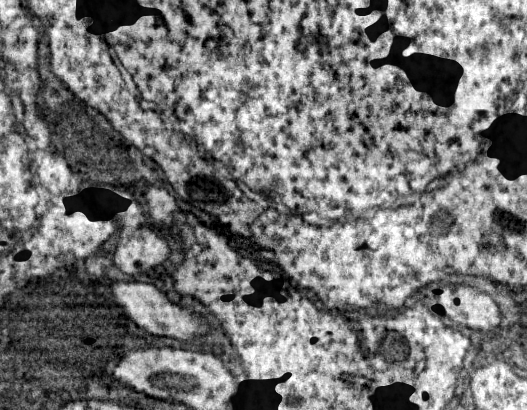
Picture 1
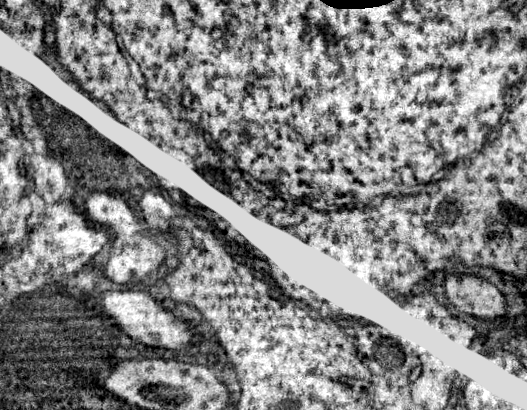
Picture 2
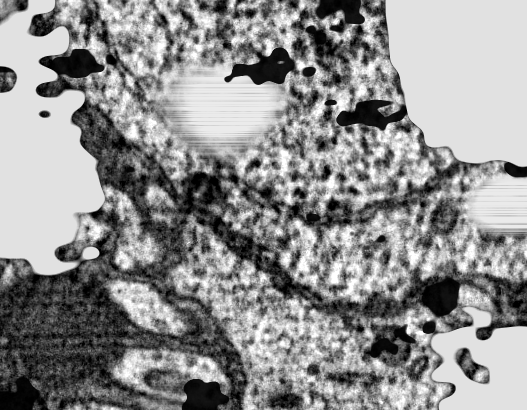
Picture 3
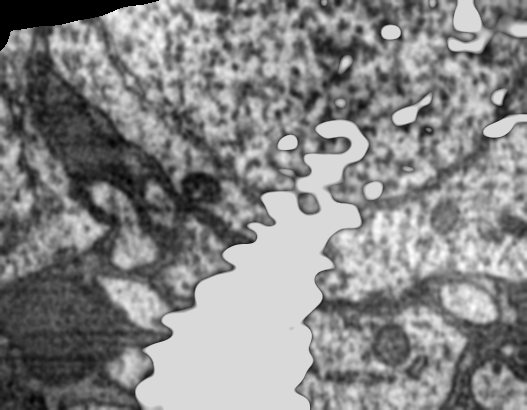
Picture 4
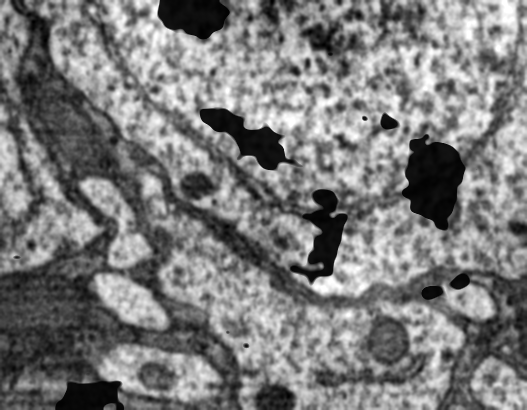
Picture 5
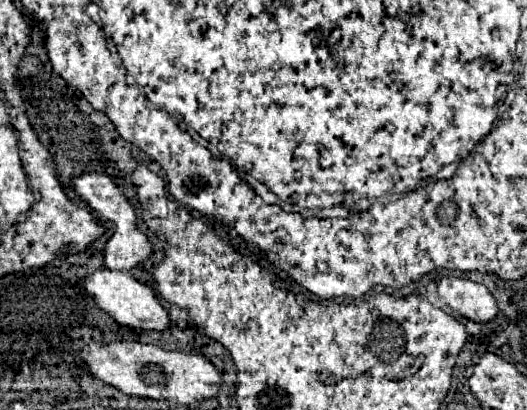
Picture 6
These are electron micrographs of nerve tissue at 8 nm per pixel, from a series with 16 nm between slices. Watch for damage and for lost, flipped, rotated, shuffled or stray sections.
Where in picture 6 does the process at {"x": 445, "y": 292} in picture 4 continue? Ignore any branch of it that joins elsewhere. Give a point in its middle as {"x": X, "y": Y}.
{"x": 473, "y": 301}

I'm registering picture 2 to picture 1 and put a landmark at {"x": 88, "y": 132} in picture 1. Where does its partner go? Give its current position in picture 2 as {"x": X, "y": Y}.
{"x": 85, "y": 137}

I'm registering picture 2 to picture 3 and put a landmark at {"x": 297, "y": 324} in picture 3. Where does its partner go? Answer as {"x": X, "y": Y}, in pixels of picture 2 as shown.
{"x": 292, "y": 331}

